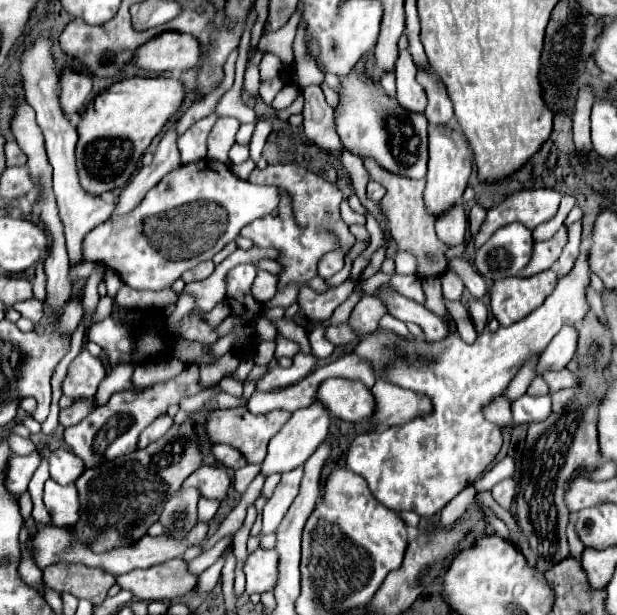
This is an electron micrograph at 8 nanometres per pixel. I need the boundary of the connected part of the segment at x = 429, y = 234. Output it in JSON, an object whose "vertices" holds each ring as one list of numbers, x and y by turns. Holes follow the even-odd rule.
{"vertices":[[361,158,371,180,377,180,379,184,383,184,387,188,385,198,381,200,381,206,387,210,387,218,389,218,389,228,391,228,391,236,397,244,395,254,397,252,411,252,417,258,417,276,421,280,425,278,437,278,447,270,447,258,445,252,449,250,449,246,445,246,435,230,433,230,433,222,435,218,425,210,425,200,423,200,423,190,425,190,425,180,411,180,411,178,401,178,401,174,389,174,389,170,381,170,381,166,377,166,377,162,373,162,373,158],[427,256,435,256,435,262,429,264]]}

